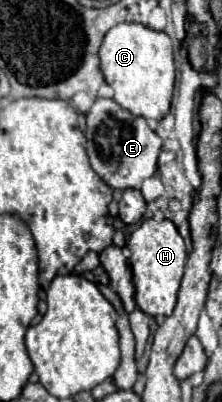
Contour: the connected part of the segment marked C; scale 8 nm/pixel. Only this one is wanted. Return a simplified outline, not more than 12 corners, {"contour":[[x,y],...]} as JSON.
{"contour":[[116,24],[100,70],[114,102],[162,120],[174,92],[174,44]]}

